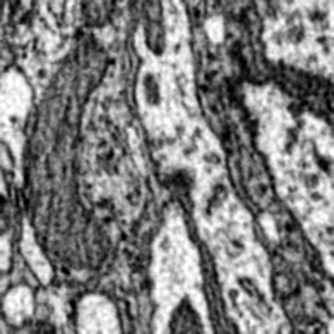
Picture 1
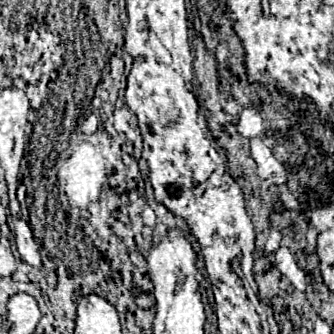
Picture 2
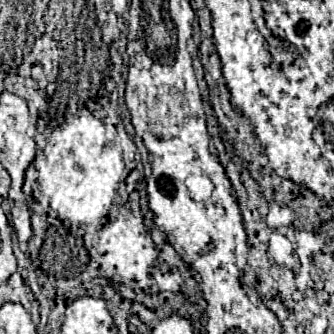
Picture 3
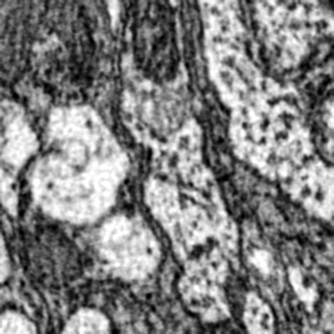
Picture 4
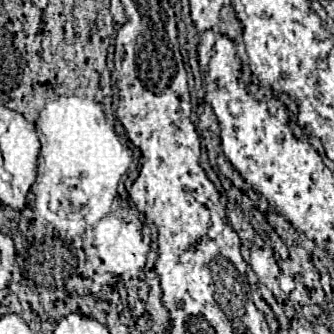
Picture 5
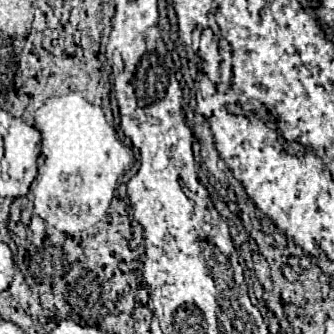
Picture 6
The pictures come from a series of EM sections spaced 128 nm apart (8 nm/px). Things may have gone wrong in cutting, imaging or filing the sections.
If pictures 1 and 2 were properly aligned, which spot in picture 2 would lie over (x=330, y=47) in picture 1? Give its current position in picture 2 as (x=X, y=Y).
(x=326, y=40)

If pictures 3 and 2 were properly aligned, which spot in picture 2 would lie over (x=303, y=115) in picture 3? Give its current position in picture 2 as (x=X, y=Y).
(x=311, y=112)

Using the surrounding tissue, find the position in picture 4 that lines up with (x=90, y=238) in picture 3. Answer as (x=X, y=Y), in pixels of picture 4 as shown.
(x=92, y=237)

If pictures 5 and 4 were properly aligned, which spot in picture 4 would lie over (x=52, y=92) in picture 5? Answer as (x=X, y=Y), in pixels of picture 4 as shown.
(x=52, y=91)

